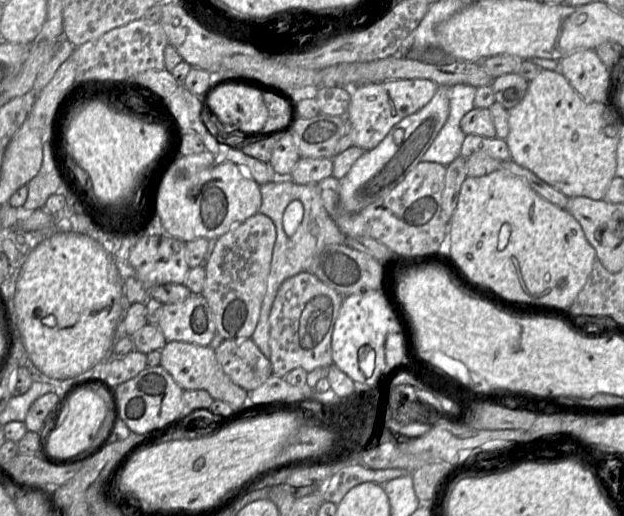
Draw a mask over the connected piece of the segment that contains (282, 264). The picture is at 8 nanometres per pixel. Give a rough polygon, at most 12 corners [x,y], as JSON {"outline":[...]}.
{"outline":[[318,183],[260,185],[259,213],[276,228],[251,340],[270,358],[269,315],[288,278],[345,235]]}

